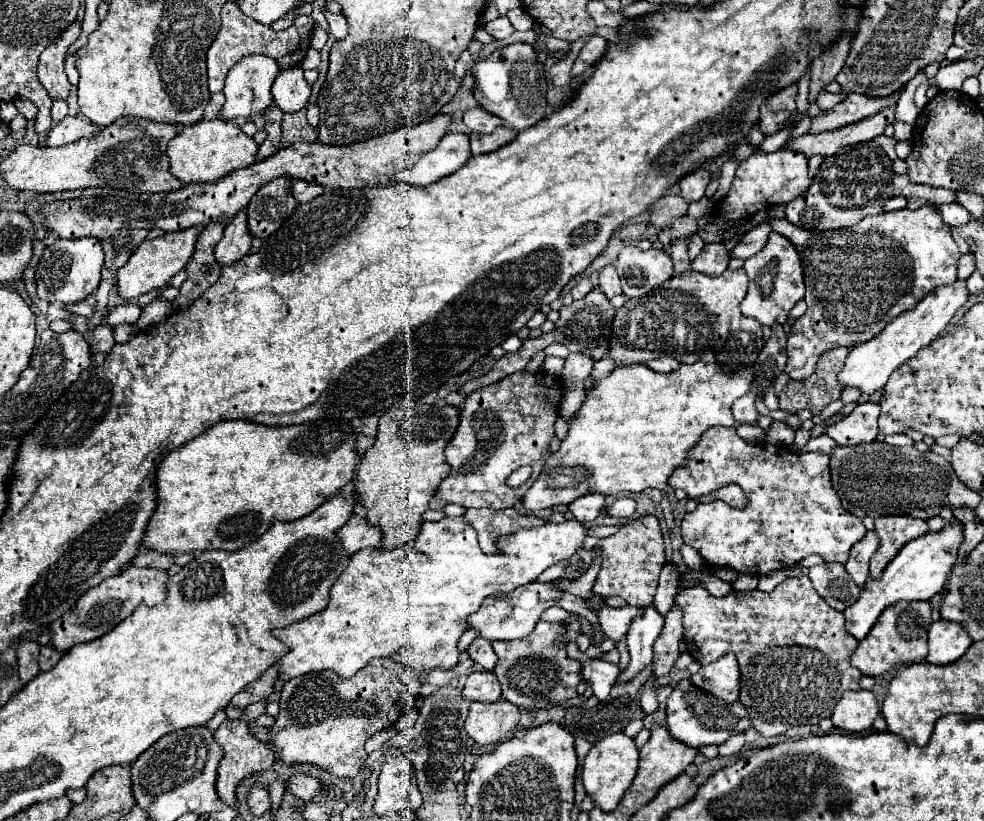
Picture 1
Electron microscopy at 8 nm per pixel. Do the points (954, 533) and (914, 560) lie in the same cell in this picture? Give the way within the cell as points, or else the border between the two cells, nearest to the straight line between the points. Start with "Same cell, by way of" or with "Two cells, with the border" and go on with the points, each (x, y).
Same cell, by way of (935, 548)

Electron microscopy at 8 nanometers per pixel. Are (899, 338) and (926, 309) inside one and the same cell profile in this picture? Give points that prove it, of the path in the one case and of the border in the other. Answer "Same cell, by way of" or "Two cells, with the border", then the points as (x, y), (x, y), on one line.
Same cell, by way of (915, 319)

